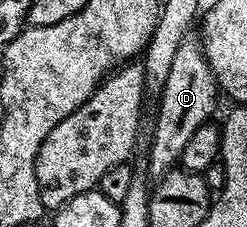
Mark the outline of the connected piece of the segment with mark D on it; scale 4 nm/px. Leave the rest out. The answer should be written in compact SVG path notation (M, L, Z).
M194 34L186 36L184 42L180 42L180 50L176 50L174 55L168 82L164 82L157 97L158 117L154 120L154 133L150 136L150 158L145 169L151 177L161 178L175 171L184 154L184 145L191 140L192 134L196 134L196 130L200 130L200 126L213 117L210 115L218 104L218 96L220 89L206 55L202 53L201 39Z

